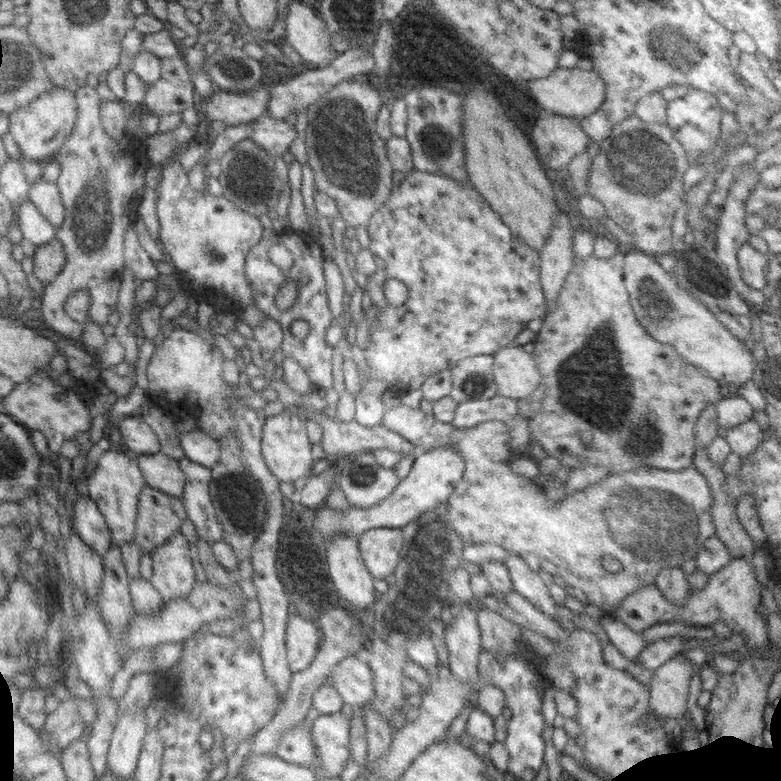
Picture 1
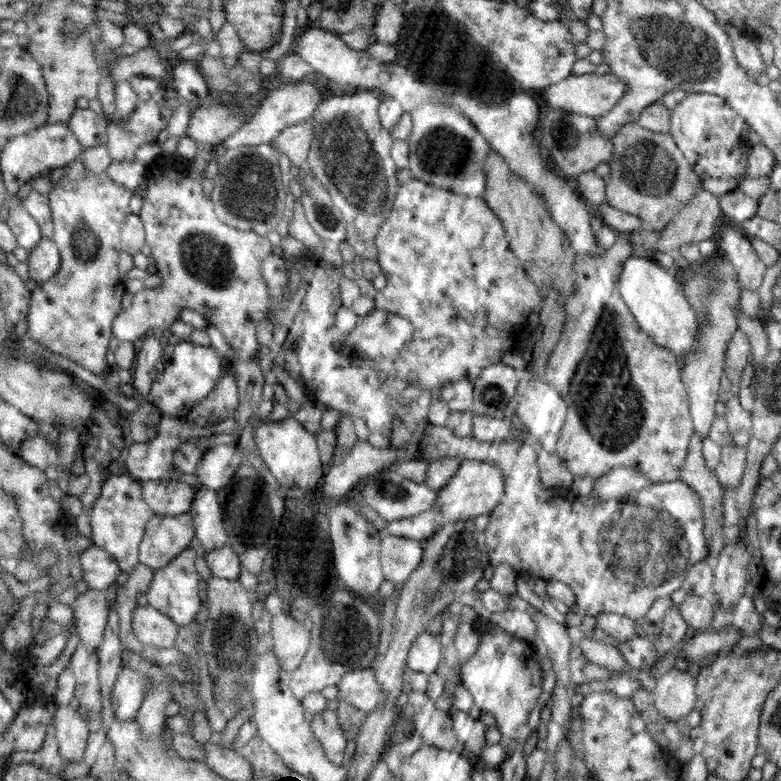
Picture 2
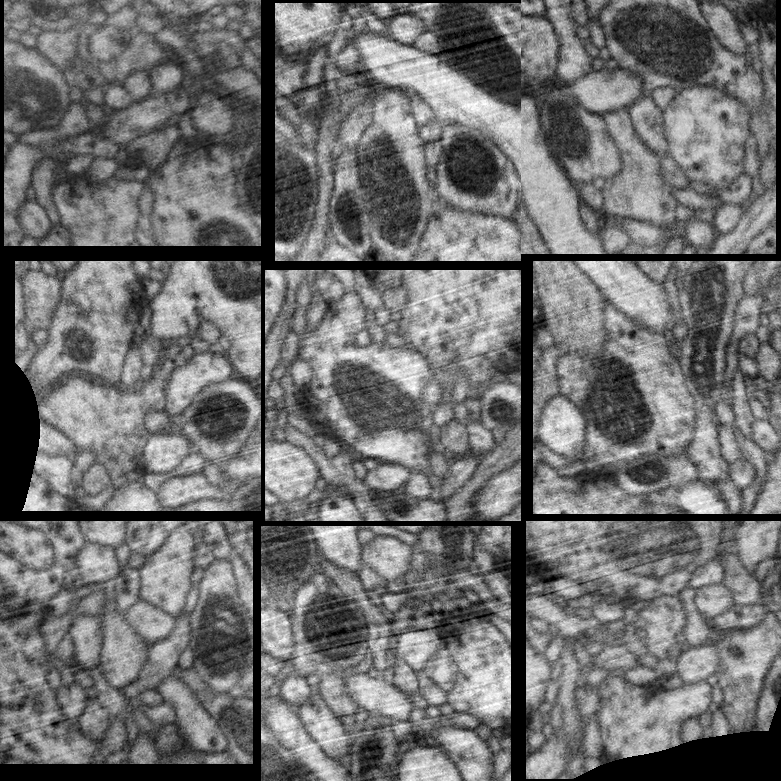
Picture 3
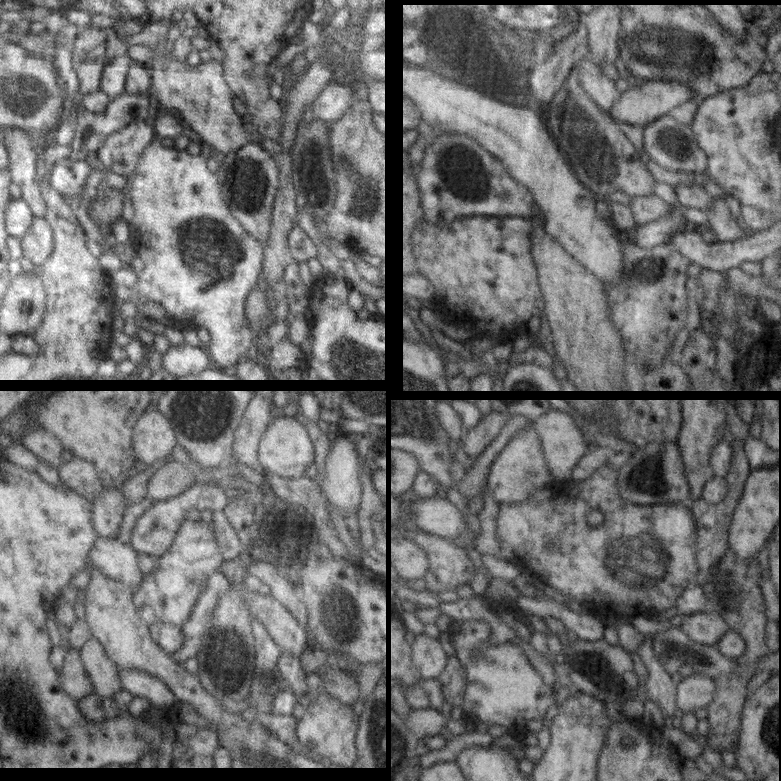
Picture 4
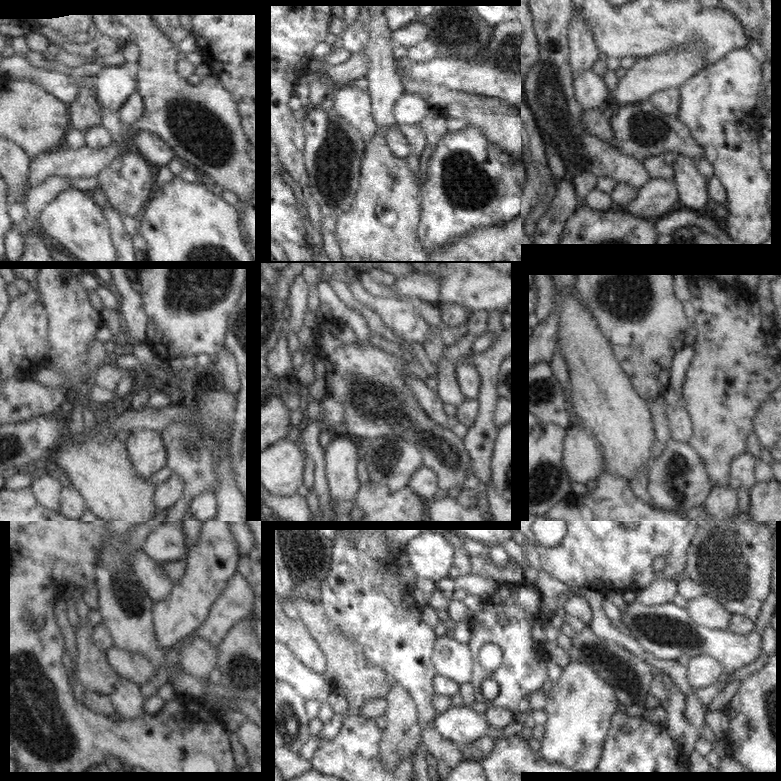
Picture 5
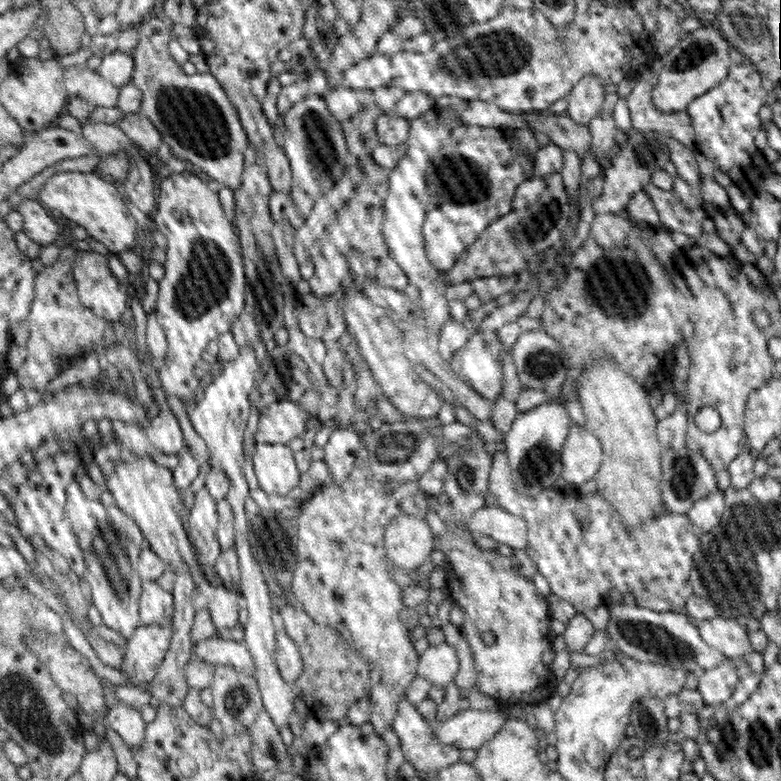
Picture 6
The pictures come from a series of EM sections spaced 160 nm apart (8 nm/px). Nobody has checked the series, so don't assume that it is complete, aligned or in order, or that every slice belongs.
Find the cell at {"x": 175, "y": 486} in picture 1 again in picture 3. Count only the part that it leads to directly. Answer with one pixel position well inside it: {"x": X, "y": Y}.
{"x": 176, "y": 493}

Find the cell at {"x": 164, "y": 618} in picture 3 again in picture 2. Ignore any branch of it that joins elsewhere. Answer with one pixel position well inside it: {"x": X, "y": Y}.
{"x": 155, "y": 629}

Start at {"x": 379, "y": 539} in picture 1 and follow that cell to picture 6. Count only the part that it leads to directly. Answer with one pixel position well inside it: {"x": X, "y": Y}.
{"x": 409, "y": 542}

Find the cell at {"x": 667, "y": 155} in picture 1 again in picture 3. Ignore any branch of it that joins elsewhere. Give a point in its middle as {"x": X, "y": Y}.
{"x": 637, "y": 189}

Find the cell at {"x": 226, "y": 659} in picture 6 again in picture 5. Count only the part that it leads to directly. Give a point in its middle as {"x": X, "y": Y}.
{"x": 280, "y": 660}

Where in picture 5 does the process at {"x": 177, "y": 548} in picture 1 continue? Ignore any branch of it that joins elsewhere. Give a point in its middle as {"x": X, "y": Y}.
{"x": 212, "y": 564}

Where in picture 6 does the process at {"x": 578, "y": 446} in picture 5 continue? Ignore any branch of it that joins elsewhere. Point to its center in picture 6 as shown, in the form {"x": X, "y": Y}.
{"x": 581, "y": 458}

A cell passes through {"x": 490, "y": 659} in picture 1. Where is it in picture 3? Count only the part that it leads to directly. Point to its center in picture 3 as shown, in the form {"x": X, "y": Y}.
{"x": 495, "y": 686}

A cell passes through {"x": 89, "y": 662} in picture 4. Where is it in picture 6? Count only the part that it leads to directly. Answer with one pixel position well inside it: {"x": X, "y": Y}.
{"x": 128, "y": 723}

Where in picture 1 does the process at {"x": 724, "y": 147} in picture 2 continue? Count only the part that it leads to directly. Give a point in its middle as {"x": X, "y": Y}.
{"x": 695, "y": 121}

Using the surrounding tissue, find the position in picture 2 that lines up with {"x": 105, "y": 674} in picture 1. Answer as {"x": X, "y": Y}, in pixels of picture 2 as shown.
{"x": 94, "y": 666}

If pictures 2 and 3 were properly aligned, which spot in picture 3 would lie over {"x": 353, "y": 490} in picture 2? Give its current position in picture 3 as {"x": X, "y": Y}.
{"x": 351, "y": 501}

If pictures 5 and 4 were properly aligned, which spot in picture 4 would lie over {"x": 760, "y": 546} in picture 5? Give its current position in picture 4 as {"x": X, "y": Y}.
{"x": 763, "y": 565}

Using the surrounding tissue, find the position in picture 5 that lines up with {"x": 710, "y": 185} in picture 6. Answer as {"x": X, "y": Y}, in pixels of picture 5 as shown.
{"x": 700, "y": 170}

